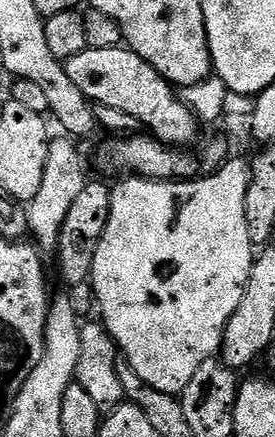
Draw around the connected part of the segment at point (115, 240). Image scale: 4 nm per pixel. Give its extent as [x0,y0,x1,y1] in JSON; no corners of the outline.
[91,156,255,395]

